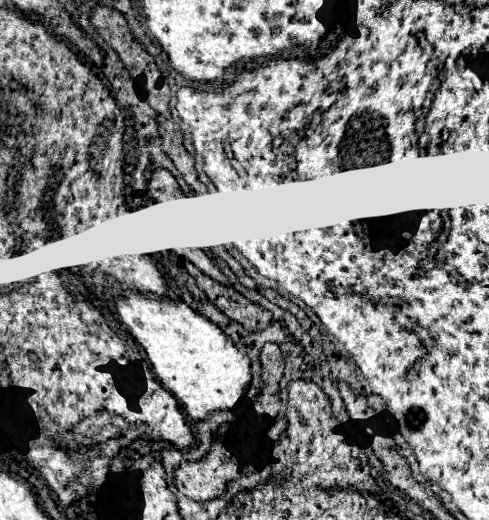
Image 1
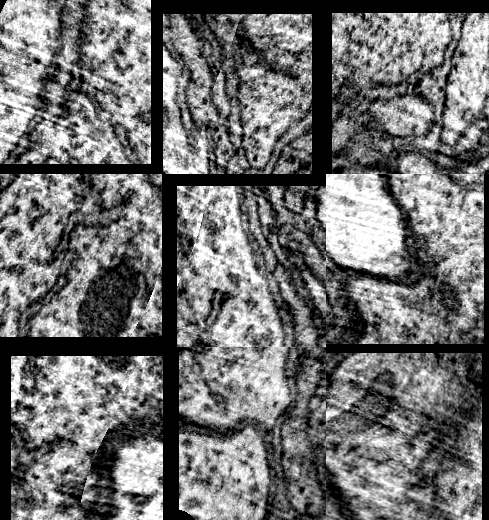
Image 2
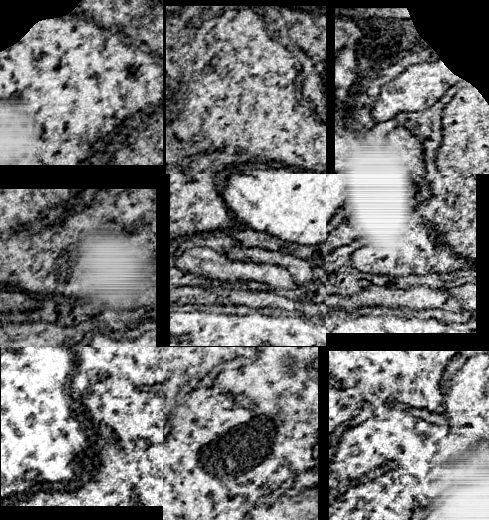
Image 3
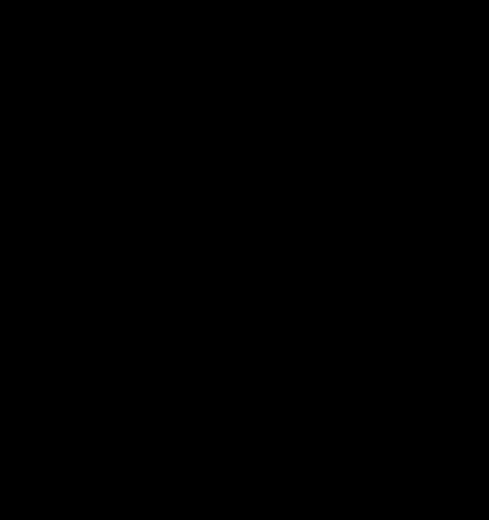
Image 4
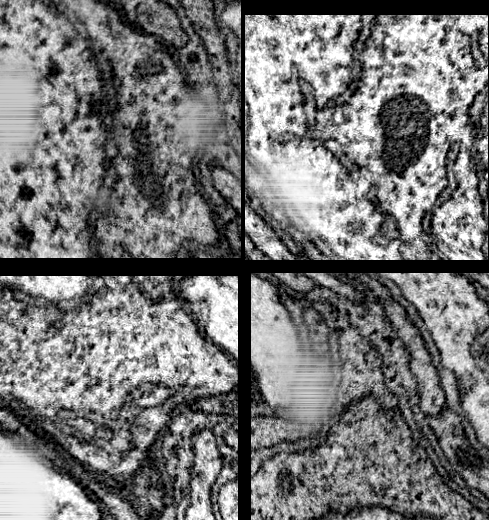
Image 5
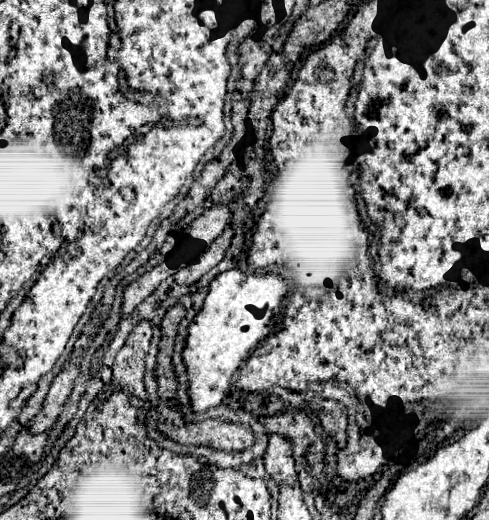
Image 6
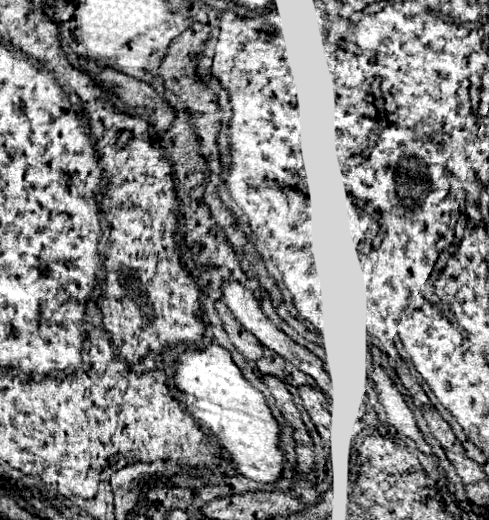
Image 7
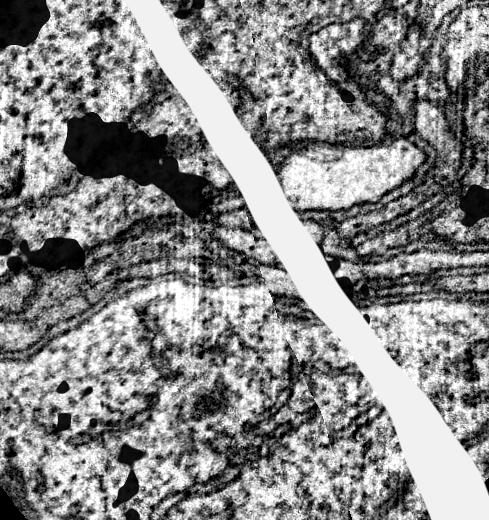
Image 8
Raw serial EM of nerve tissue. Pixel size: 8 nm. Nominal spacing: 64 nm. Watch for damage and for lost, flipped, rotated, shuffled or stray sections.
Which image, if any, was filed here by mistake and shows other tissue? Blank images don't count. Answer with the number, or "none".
none

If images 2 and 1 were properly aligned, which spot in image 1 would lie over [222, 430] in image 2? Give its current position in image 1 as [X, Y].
[240, 57]

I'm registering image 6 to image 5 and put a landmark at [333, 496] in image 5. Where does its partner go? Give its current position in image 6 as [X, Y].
[150, 494]

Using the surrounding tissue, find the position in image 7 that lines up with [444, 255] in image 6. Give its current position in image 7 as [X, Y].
[12, 330]

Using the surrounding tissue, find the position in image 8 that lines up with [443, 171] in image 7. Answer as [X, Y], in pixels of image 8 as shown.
[222, 431]

